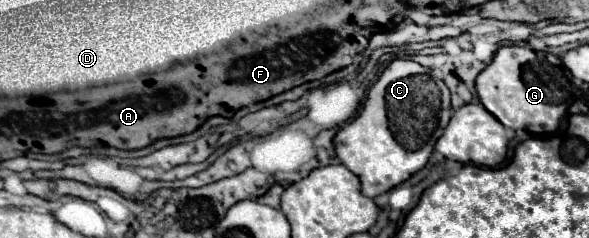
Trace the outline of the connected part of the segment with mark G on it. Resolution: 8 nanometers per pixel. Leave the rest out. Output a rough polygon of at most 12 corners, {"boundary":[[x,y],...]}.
{"boundary":[[504,46],[476,93],[506,128],[550,134],[572,102],[558,56]]}

